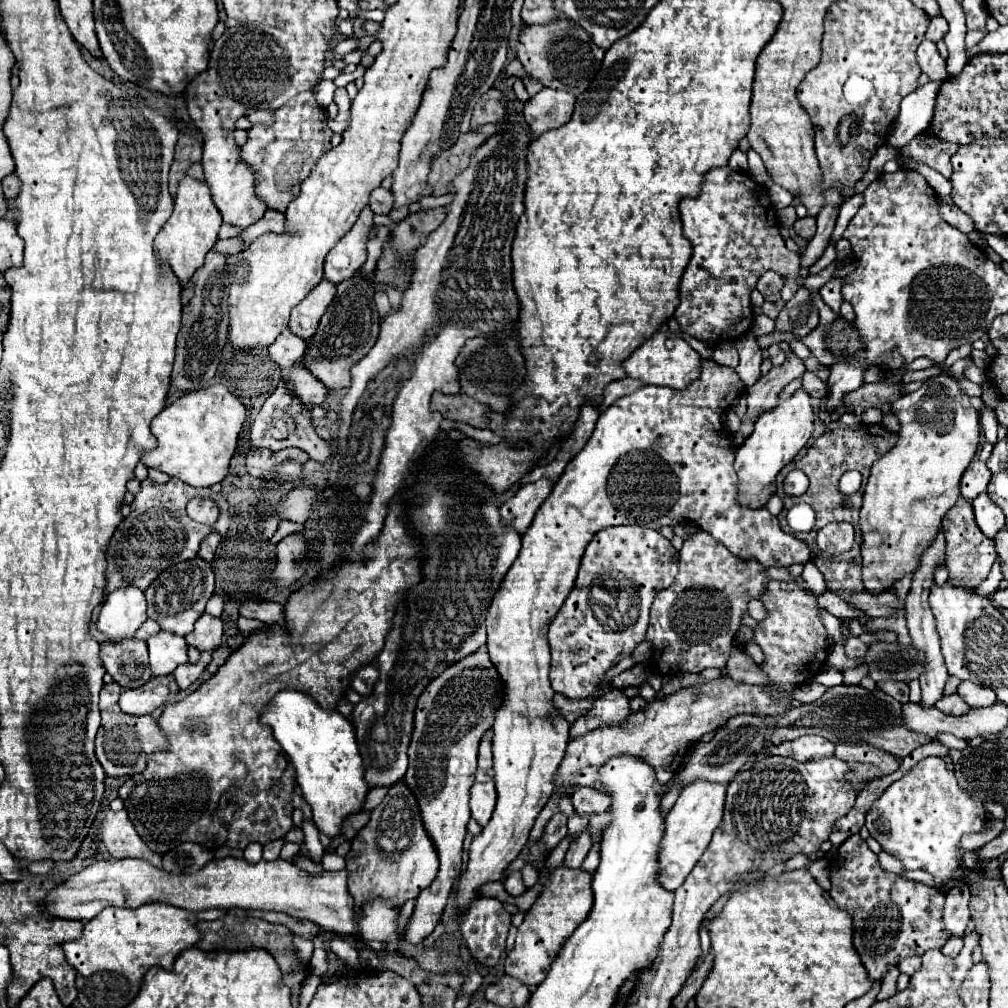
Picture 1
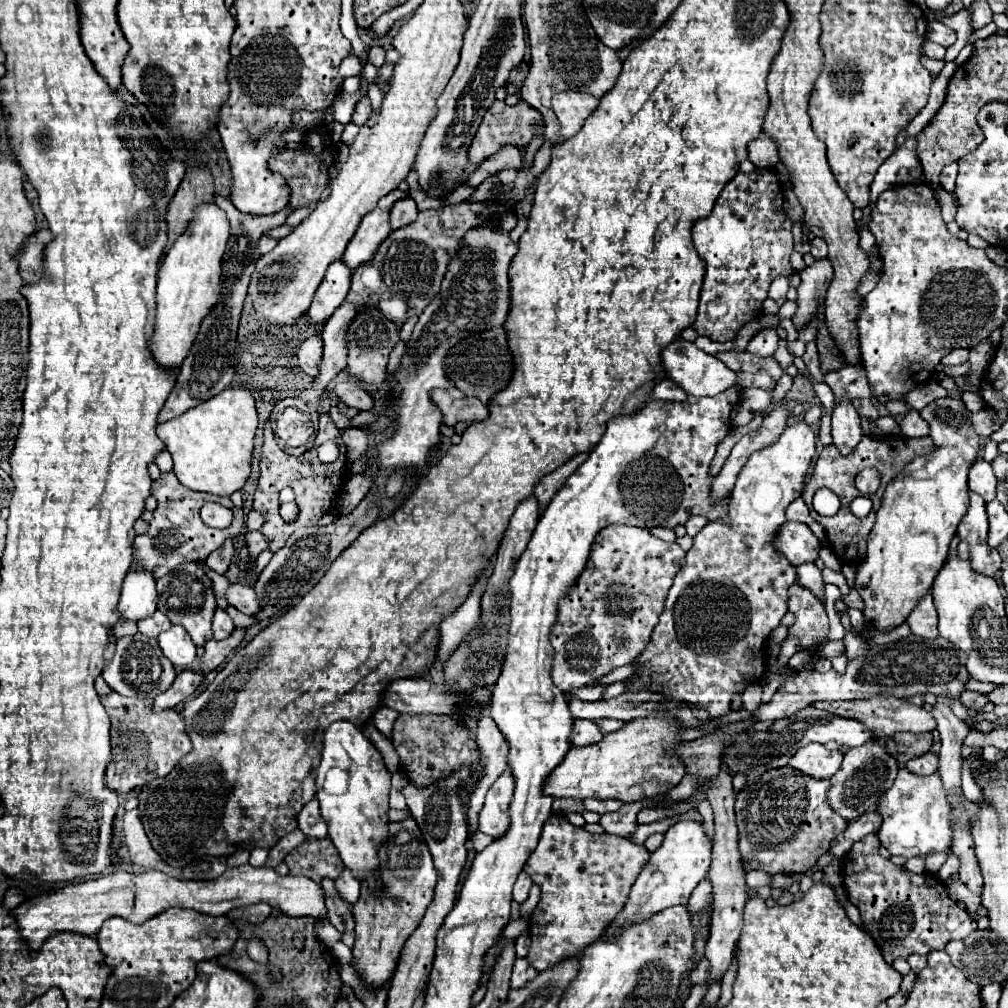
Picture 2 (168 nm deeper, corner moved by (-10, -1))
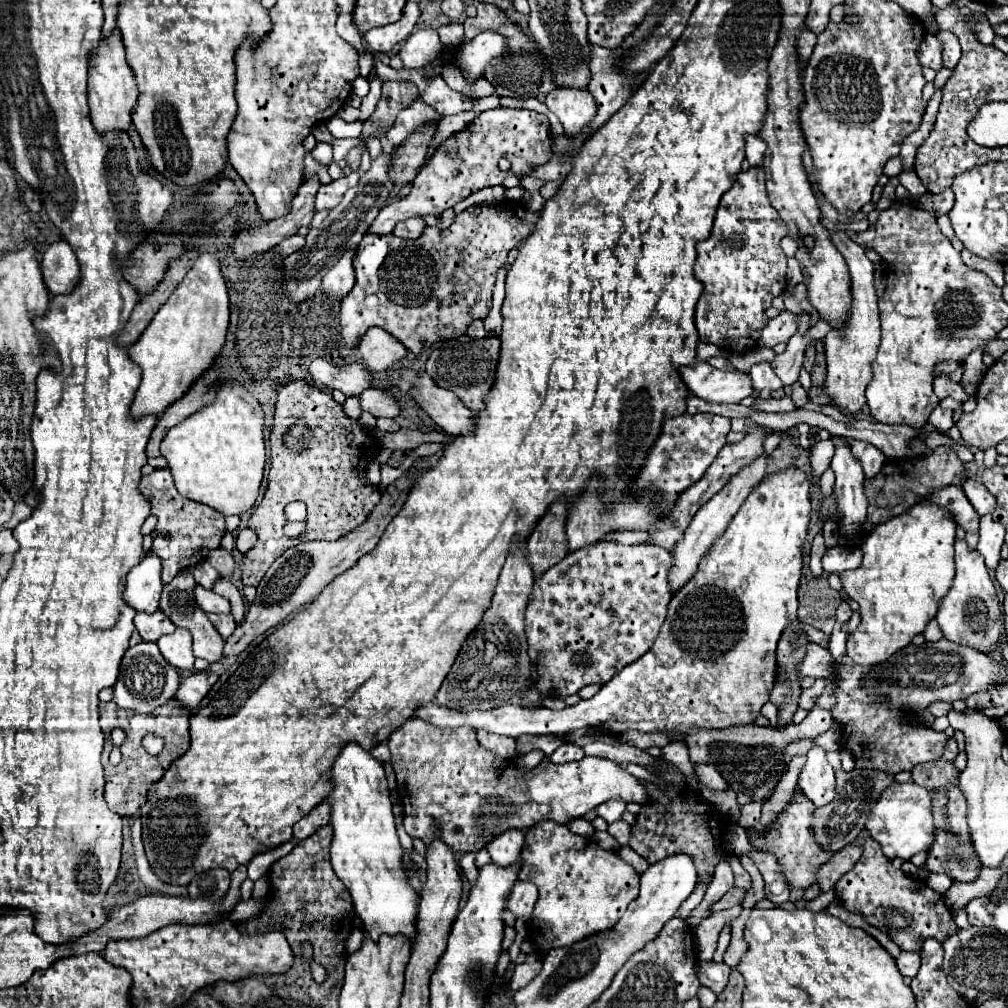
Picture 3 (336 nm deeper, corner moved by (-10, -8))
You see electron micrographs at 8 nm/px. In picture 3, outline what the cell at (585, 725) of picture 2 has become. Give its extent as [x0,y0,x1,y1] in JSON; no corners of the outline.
[549,743,585,763]

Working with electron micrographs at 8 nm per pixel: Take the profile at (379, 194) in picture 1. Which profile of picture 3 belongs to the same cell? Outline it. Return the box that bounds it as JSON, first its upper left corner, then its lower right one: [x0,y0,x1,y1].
[393,217,425,239]

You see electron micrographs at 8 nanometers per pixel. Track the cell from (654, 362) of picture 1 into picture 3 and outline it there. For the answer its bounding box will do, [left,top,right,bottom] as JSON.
[681,361,755,403]

